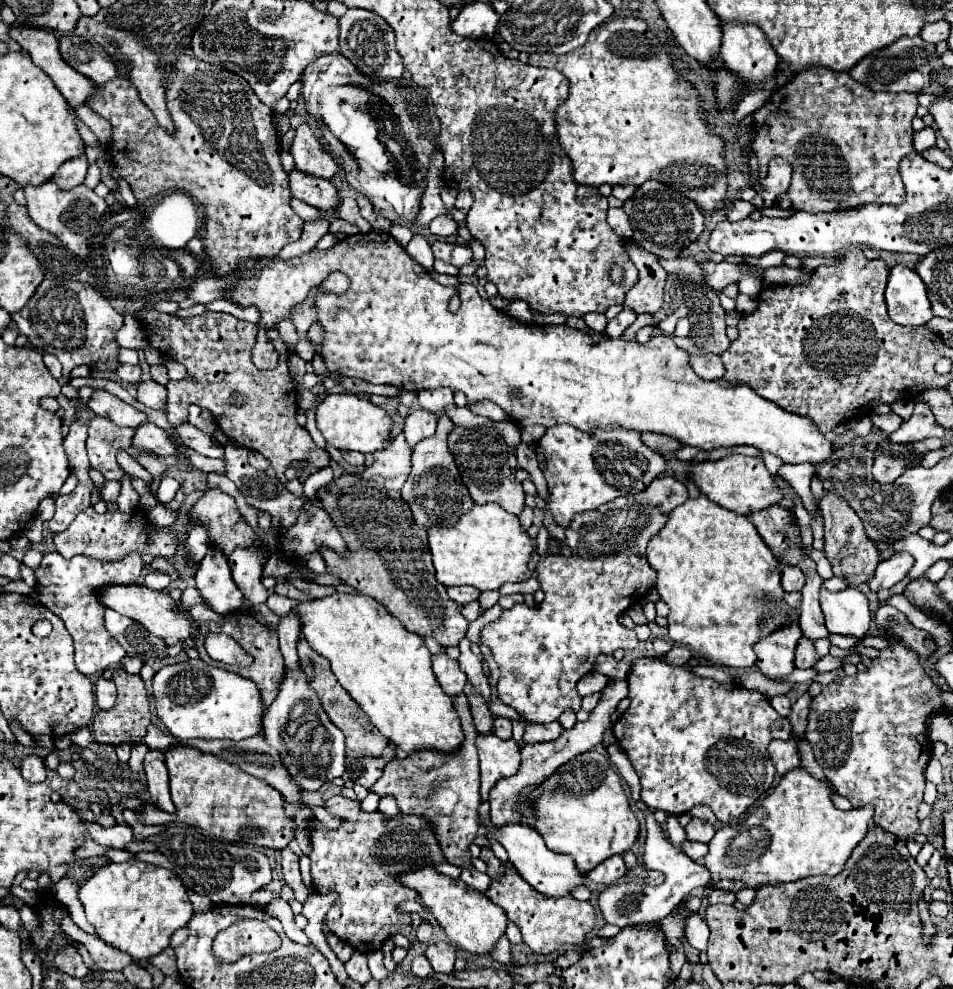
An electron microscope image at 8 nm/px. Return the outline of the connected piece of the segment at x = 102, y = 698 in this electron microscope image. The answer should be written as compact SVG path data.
M101 676L101 678L95 682L95 698L97 698L97 706L99 706L101 710L109 710L109 708L115 704L115 698L117 698L113 680L107 680L107 678Z

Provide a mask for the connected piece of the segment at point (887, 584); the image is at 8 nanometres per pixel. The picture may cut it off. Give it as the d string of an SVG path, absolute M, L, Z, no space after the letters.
M897 552L897 556L883 560L877 570L875 576L869 582L871 592L879 592L881 588L891 588L895 586L899 580L903 580L907 576L907 572L913 566L913 556L909 556L907 552Z

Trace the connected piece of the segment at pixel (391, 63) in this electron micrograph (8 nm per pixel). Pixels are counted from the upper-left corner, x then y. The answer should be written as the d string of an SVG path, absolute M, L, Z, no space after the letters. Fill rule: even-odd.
M351 8L339 18L339 54L347 56L359 72L375 80L399 80L403 76L401 56L395 50L395 34L381 16L369 10Z

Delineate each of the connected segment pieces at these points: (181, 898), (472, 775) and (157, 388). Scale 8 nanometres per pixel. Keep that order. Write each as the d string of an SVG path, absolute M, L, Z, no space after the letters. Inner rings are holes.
M137 860L99 868L97 874L79 888L79 900L97 934L113 948L131 954L135 962L165 950L173 932L183 928L193 916L193 906L181 880L167 868ZM133 868L139 870L137 878L131 878Z
M453 696L453 706L459 714L465 740L461 744L461 750L455 754L439 754L433 750L413 752L405 760L391 760L383 776L373 784L371 792L375 792L379 798L393 796L397 800L397 806L403 814L413 814L427 818L429 824L435 828L437 842L441 844L441 852L447 862L459 866L459 868L471 868L471 854L469 844L475 840L475 834L479 830L479 760L477 760L477 748L475 738L477 730L473 726L471 710L467 696Z
M145 380L145 382L137 384L137 400L143 406L155 408L155 410L165 410L165 398L167 398L165 386L157 384L155 380Z

